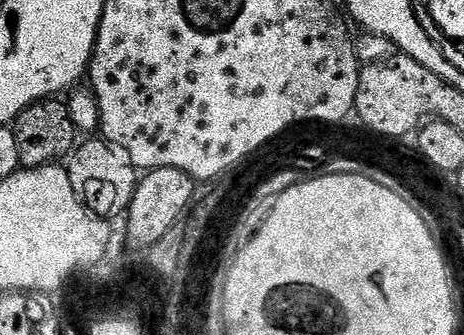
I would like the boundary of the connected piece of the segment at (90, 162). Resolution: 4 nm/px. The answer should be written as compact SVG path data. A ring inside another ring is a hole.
M104 139L86 140L89 141L82 145L80 143L72 151L65 166L72 190L85 207L97 217L107 218L110 217L109 214L124 213L133 199L134 190L139 181L136 167Z

